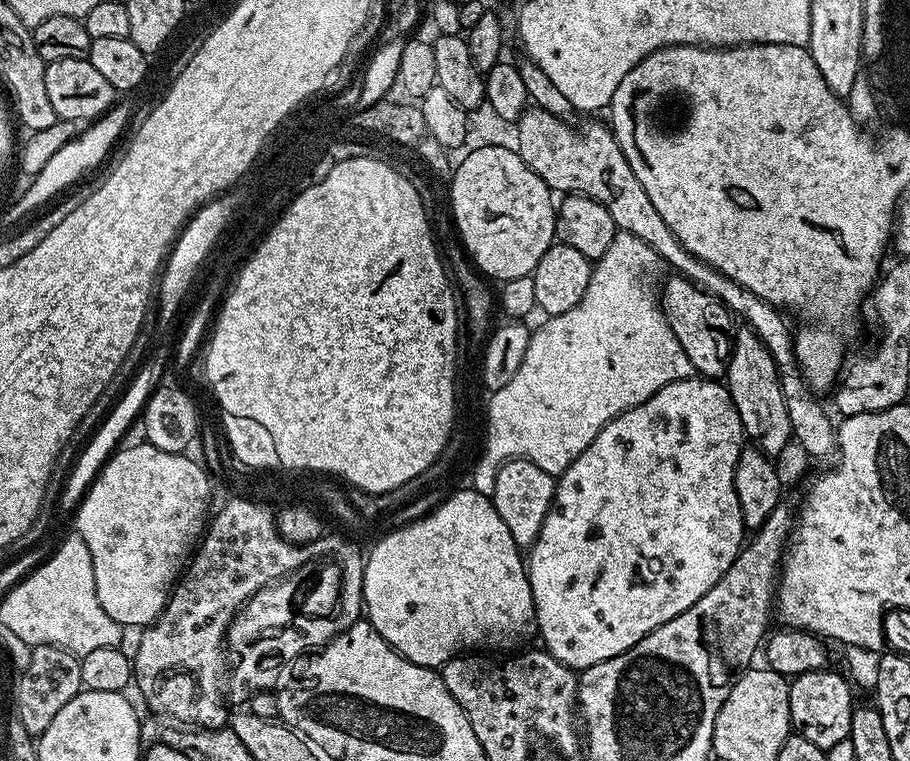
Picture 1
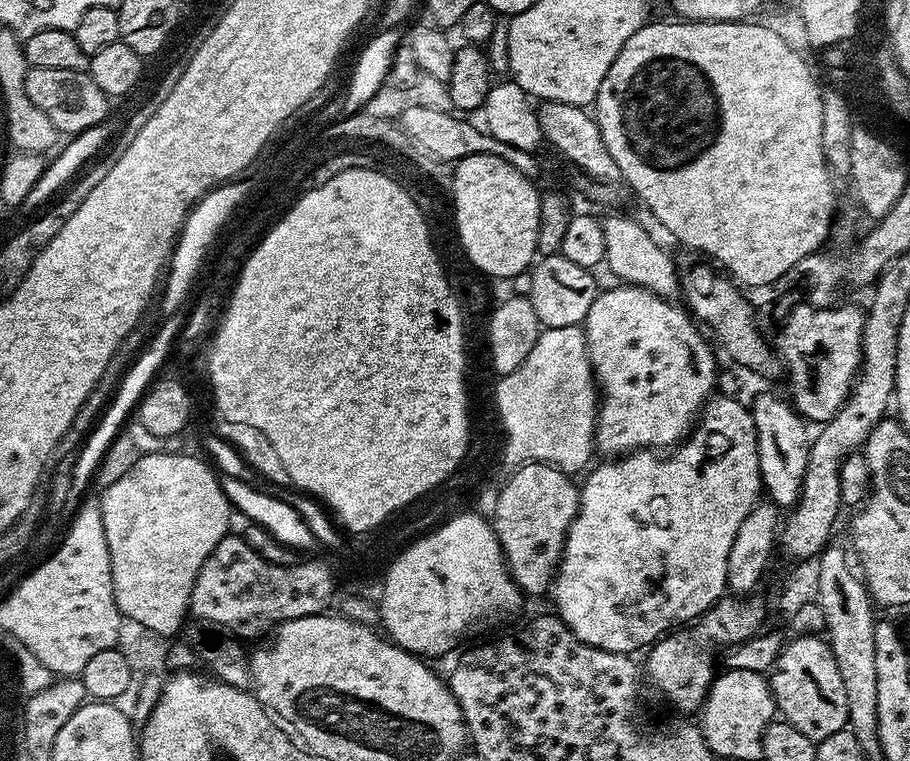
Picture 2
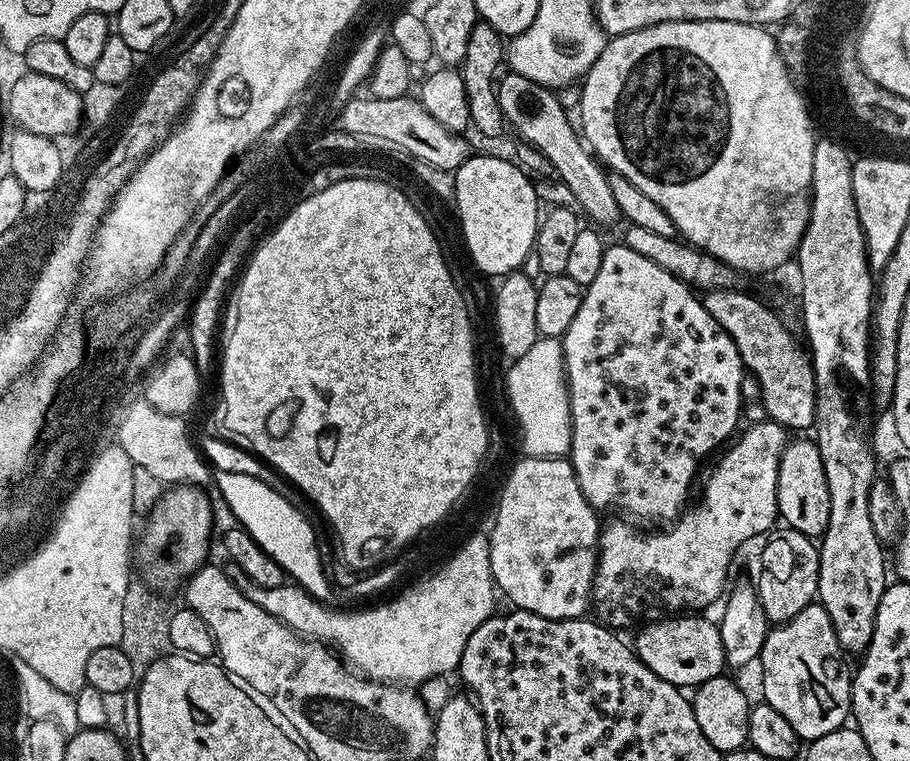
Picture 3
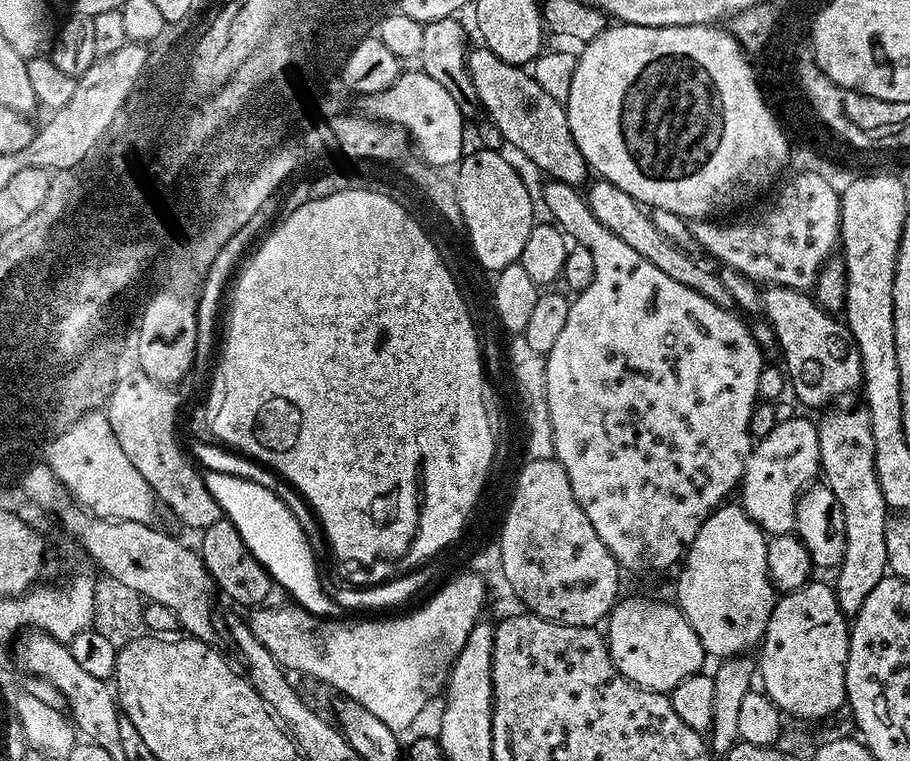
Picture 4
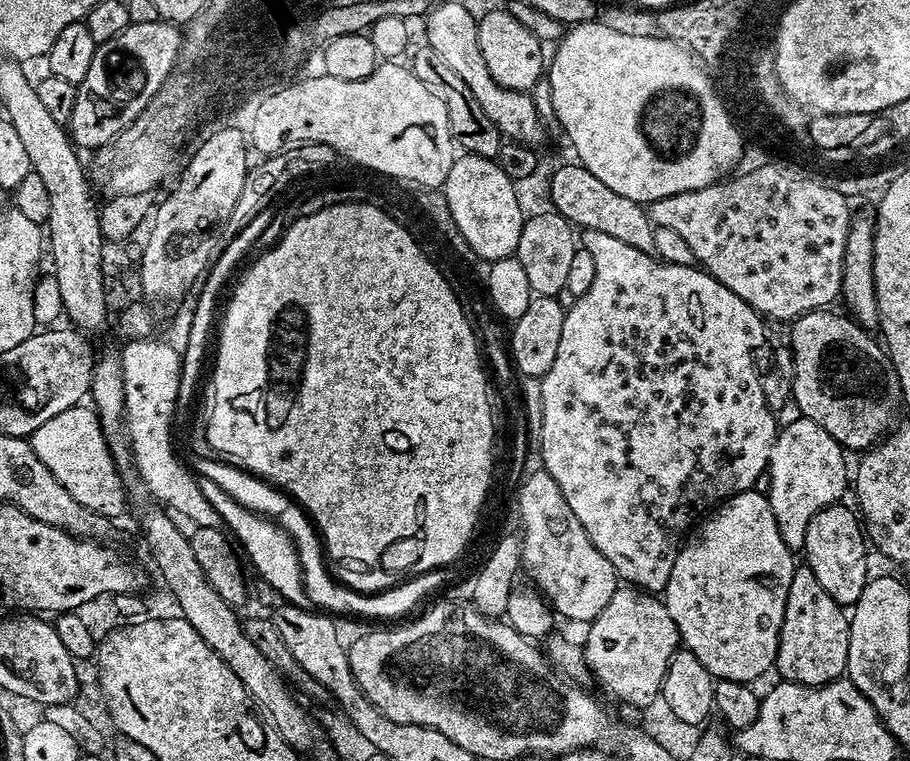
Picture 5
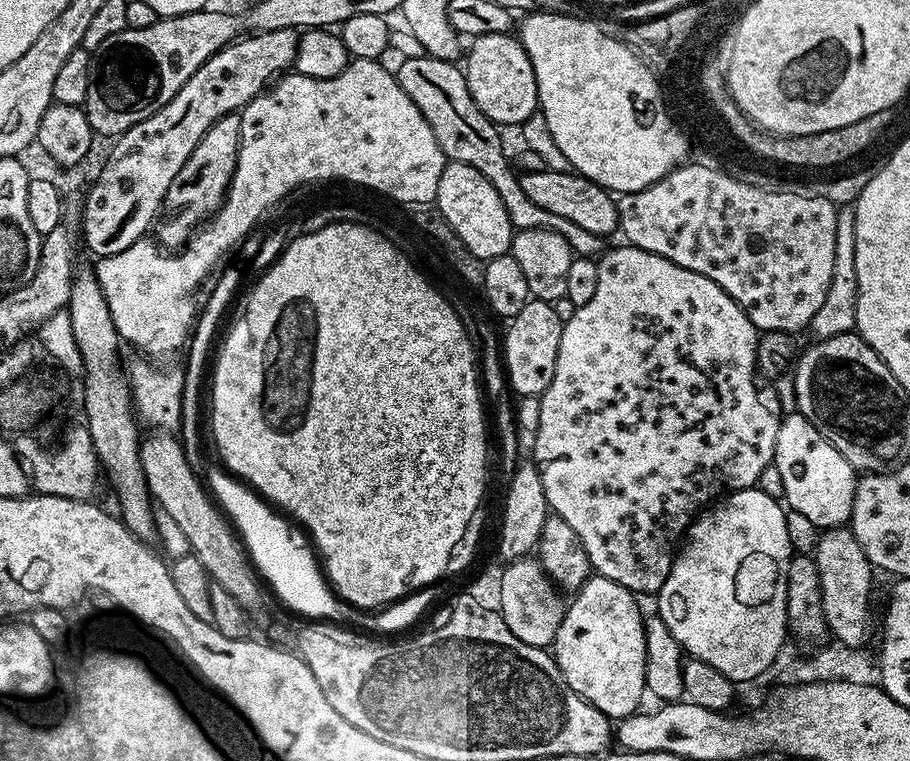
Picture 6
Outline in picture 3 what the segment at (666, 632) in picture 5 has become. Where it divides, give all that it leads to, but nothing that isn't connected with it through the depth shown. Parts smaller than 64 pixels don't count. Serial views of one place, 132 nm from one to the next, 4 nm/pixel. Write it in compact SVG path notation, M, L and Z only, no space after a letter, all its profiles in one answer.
M672 614L645 623L636 636L636 656L658 678L670 682L681 690L695 689L702 682L721 675L725 671L724 647L720 629L707 620L704 614Z

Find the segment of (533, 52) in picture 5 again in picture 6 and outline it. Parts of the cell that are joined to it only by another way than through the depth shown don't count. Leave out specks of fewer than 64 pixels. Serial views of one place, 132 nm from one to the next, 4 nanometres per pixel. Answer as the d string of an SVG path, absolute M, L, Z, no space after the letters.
M507 32L502 34L482 34L475 37L469 44L472 45L469 48L467 45L466 48L466 56L468 52L468 65L463 65L462 71L468 83L470 94L478 106L478 110L482 110L482 114L486 114L486 118L490 118L493 124L497 126L505 126L504 124L521 126L526 123L527 119L538 111L538 101L536 98L534 66L526 54L526 50L521 46L519 39Z

